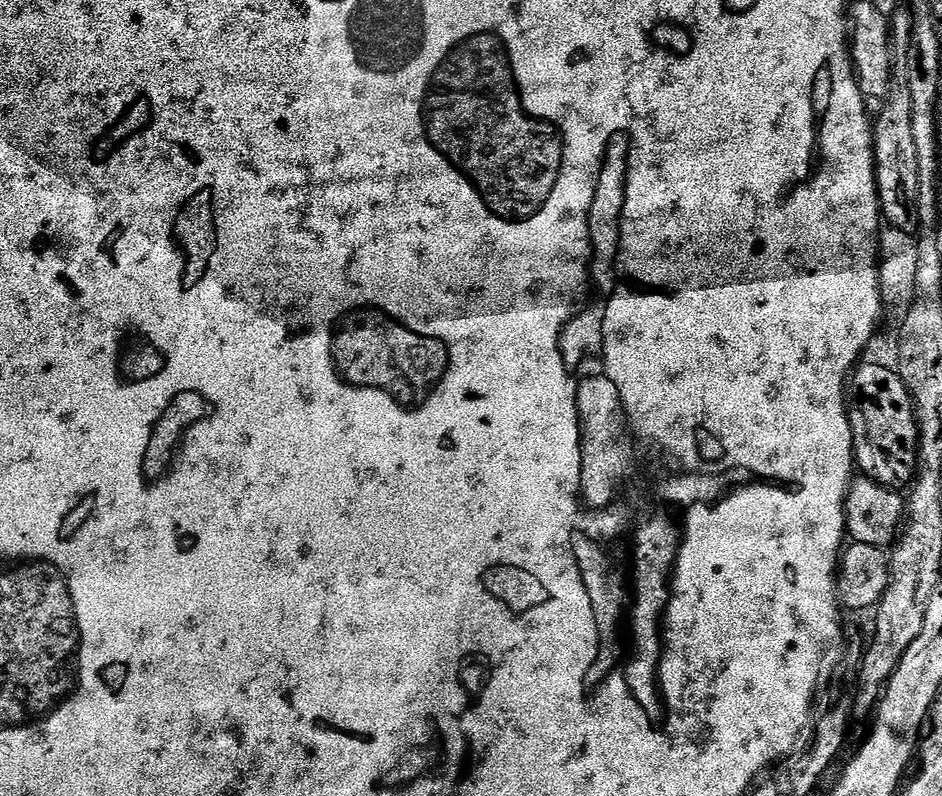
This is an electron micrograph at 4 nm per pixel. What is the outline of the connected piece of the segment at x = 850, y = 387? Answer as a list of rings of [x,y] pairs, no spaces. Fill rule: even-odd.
[[[864,364],[851,373],[846,384],[846,411],[850,430],[852,431],[852,454],[854,464],[860,468],[865,477],[877,480],[885,488],[900,490],[911,485],[916,479],[918,467],[918,445],[920,442],[920,430],[916,427],[916,409],[912,406],[912,396],[908,387],[902,382],[902,378],[896,373],[895,367],[884,364]]]

